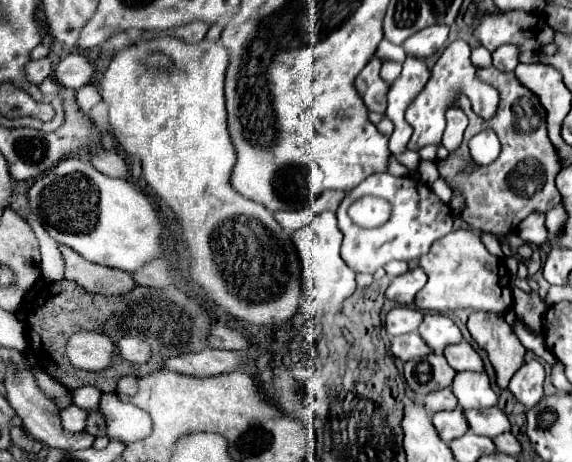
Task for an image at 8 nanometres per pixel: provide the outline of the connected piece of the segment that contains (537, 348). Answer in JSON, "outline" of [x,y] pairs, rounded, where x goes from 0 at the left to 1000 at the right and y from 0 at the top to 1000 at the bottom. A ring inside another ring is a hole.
{"outline":[[[902,695],[902,725],[906,725],[906,734],[909,734],[909,742],[920,751],[920,760],[927,760],[927,764],[934,764],[937,773],[948,773],[951,781],[958,781],[958,790],[962,794],[969,794],[972,790],[972,773],[955,755],[955,747],[948,747],[948,729],[934,729],[934,725],[927,725],[923,716],[916,716],[913,712],[913,703]]]}

